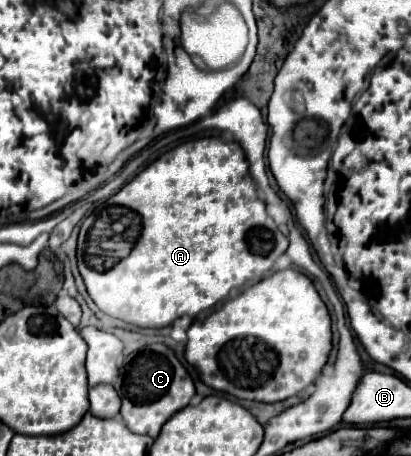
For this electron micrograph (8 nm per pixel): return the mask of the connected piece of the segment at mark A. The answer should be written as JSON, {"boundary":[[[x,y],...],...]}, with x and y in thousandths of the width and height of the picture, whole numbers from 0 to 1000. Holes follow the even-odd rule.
{"boundary":[[[504,298],[504,303],[460,307],[450,316],[436,316],[421,329],[401,333],[372,360],[363,360],[348,377],[338,377],[319,399],[309,399],[285,425],[275,425],[260,443],[251,443],[241,452],[241,461],[226,474],[217,474],[202,487],[202,496],[197,496],[192,539],[187,539],[187,575],[192,575],[192,596],[197,596],[202,614],[207,614],[212,640],[226,654],[226,662],[241,671],[241,680],[251,680],[255,689],[265,689],[275,697],[290,697],[299,706],[314,706],[314,711],[328,711],[328,715],[343,715],[343,719],[397,719],[397,715],[421,711],[440,693],[465,693],[470,697],[489,680],[523,671],[533,658],[552,654],[552,645],[567,632],[591,627],[601,614],[640,610],[640,601],[664,588],[669,570],[684,557],[693,557],[698,539],[703,539],[698,518],[679,509],[679,500],[669,496],[664,478],[645,461],[645,443],[630,439],[630,430],[625,430],[625,412],[620,412],[616,390],[606,382],[606,355],[601,355],[596,333],[586,329],[586,320],[577,311],[567,311],[567,307],[547,311],[538,303]],[[265,566],[285,566],[285,570],[260,592]]]}

